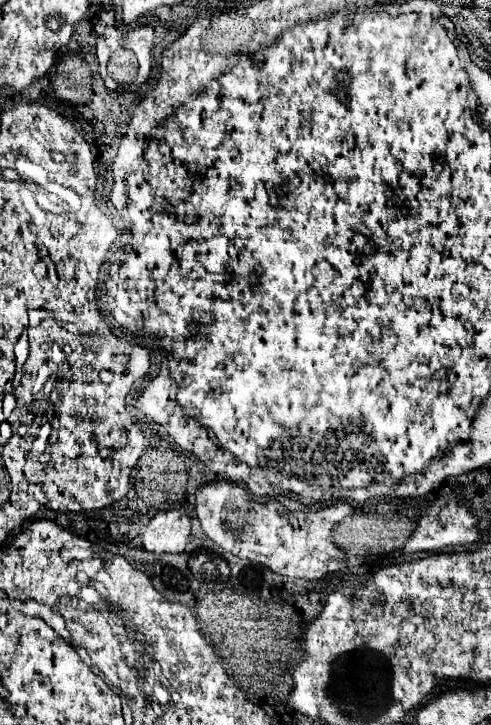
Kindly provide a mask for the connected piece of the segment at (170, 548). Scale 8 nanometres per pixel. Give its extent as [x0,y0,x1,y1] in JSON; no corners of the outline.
[143,510,191,552]

